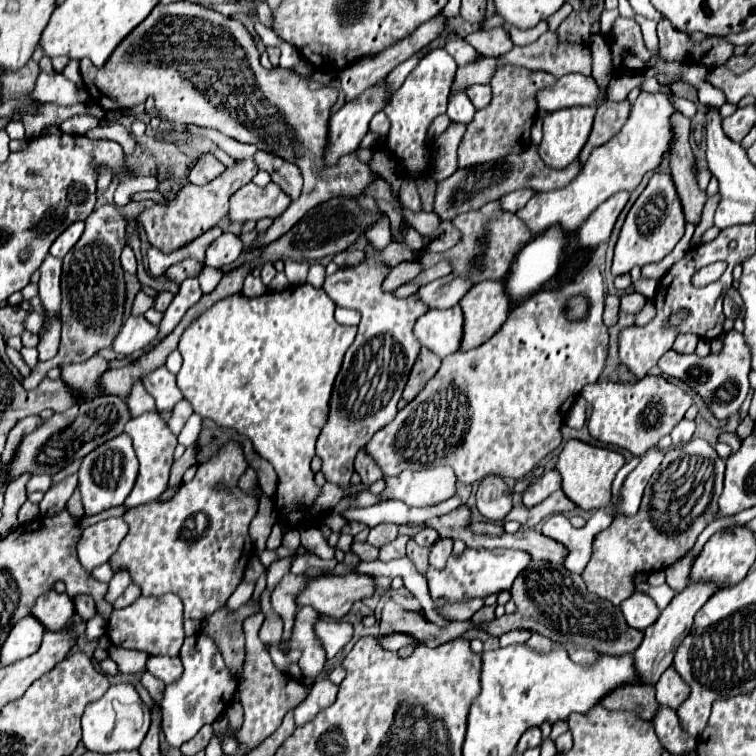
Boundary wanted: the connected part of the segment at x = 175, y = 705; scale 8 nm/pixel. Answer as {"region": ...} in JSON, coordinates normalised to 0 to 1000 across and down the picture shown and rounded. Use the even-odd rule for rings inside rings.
{"region":[[[261,839],[245,844],[245,852],[237,862],[242,876],[242,892],[229,905],[221,905],[216,913],[216,923],[210,929],[216,942],[216,971],[218,979],[237,989],[250,981],[271,958],[282,958],[308,929],[308,918],[313,913],[313,897],[306,892],[300,878],[292,873],[292,862],[282,844],[271,839]]]}

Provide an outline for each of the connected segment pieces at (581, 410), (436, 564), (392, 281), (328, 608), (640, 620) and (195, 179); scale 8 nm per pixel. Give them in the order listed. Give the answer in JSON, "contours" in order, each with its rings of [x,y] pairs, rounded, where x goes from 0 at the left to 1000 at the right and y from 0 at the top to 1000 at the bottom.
{"contours":[[[[766,524],[758,534],[758,540],[753,542],[750,553],[747,553],[747,561],[755,563],[755,566],[771,566],[774,561],[774,542],[776,542],[776,532],[771,524]]],[[[578,714],[573,722],[570,722],[570,730],[567,730],[567,746],[578,754],[589,751],[589,743],[591,738],[597,735],[599,730],[599,714]]],[[[533,347],[533,349],[522,352],[522,354],[517,357],[517,362],[509,368],[509,373],[507,373],[507,384],[512,384],[512,386],[525,384],[528,378],[544,373],[557,357],[560,357],[560,354],[557,354],[554,347]]],[[[456,759],[456,762],[419,762],[406,770],[406,775],[393,786],[393,802],[411,802],[419,812],[435,817],[454,817],[464,799],[472,794],[491,791],[496,772],[488,762],[475,759]]],[[[840,783],[832,794],[827,794],[821,799],[821,810],[824,810],[829,825],[843,833],[858,831],[874,812],[872,804],[866,802],[866,796],[856,786],[848,786],[848,783]]],[[[274,204],[274,206],[269,206],[269,209],[258,217],[258,222],[255,222],[253,230],[250,230],[250,238],[253,238],[253,243],[269,246],[269,243],[279,241],[282,235],[287,235],[295,225],[298,225],[298,220],[295,220],[290,212],[284,212],[282,206]]]]}

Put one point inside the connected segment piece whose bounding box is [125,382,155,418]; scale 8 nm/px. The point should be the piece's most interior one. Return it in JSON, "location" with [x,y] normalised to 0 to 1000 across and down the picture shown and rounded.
{"location":[184,530]}

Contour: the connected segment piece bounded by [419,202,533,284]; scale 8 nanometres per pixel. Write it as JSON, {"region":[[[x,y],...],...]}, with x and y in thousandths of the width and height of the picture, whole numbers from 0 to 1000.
{"region":[[[647,267],[636,278],[610,283],[599,291],[599,299],[610,304],[610,317],[591,333],[586,336],[570,336],[570,333],[557,333],[554,347],[560,354],[570,354],[578,349],[583,341],[594,341],[599,349],[599,365],[615,365],[623,368],[628,376],[636,370],[663,370],[671,365],[673,352],[684,333],[705,315],[700,302],[689,296],[689,291],[676,283],[665,280],[660,275],[660,267]]]}

